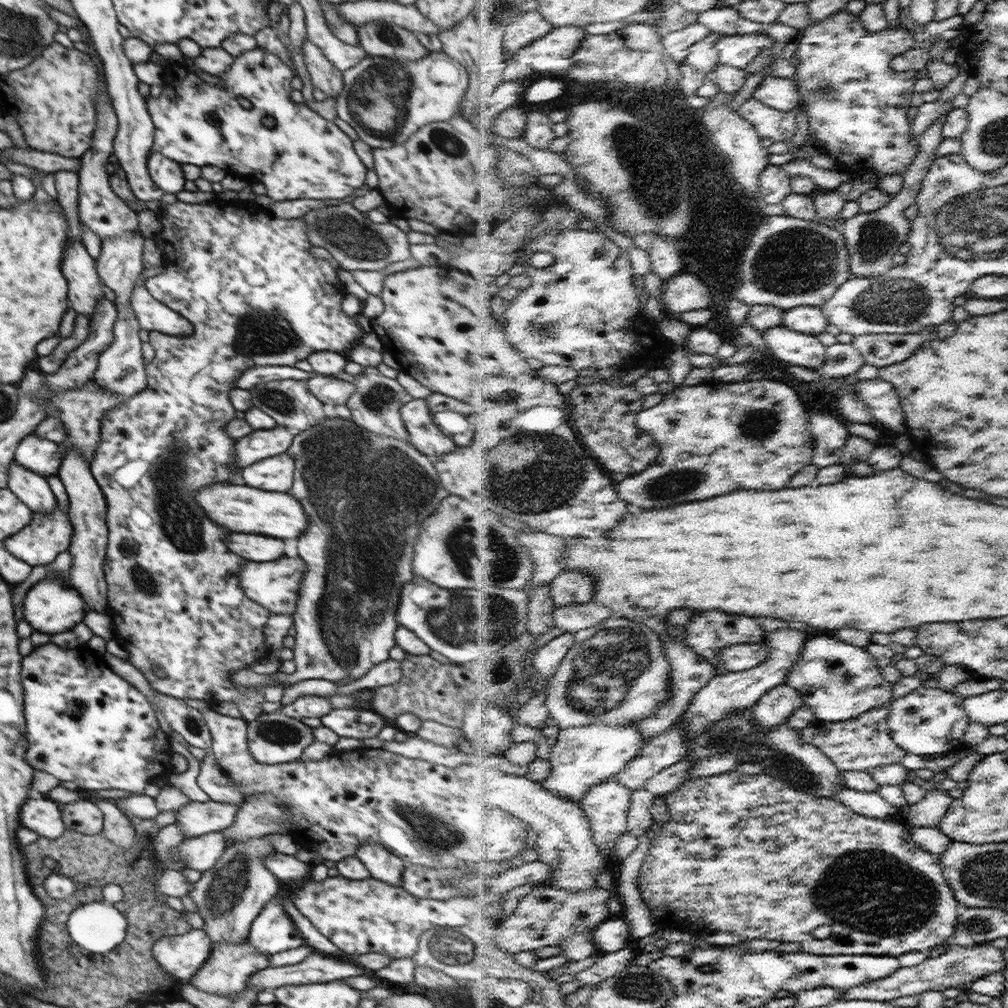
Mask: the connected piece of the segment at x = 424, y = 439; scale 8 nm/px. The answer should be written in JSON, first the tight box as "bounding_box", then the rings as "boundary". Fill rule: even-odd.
{"bounding_box":[399,399,457,459],"boundary":[[[412,399],[404,406],[400,406],[399,412],[404,420],[410,441],[421,454],[434,459],[453,452],[457,447],[433,422],[426,399]]]}

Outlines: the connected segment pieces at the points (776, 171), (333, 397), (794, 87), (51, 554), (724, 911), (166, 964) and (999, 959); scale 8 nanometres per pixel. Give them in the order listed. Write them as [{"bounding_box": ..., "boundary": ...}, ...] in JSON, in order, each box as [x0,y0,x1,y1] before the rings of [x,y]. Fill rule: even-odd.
[{"bounding_box":[760,164,793,204],"boundary":[[[770,164],[762,174],[760,194],[769,204],[783,204],[793,193],[793,176],[780,165]]]},{"bounding_box":[307,375,356,404],"boundary":[[[316,375],[307,380],[308,390],[324,404],[345,404],[356,392],[356,385],[340,378]]]},{"bounding_box":[754,72,802,112],"boundary":[[[770,72],[754,94],[757,100],[772,105],[782,112],[798,110],[802,100],[796,77],[783,78],[773,76]]]},{"bounding_box":[4,503,74,566],"boundary":[[[59,503],[54,505],[54,509],[50,513],[35,512],[30,520],[30,524],[19,530],[14,536],[4,539],[4,547],[8,549],[16,558],[20,558],[23,562],[30,566],[48,565],[52,563],[61,552],[66,552],[74,534],[74,526],[70,522],[68,516],[69,509],[62,507]]]},{"bounding_box":[640,770,959,956],"boundary":[[[740,770],[730,771],[727,773],[722,773],[719,775],[710,775],[707,777],[698,777],[698,779],[688,779],[684,782],[682,786],[674,792],[671,792],[665,797],[667,806],[671,809],[671,818],[667,823],[657,831],[656,837],[652,841],[652,848],[650,848],[650,854],[644,868],[642,868],[640,883],[642,883],[642,891],[644,893],[644,899],[654,917],[657,919],[657,924],[661,929],[673,929],[682,930],[695,933],[714,933],[718,932],[728,932],[733,935],[738,935],[744,937],[744,939],[754,940],[754,939],[769,939],[774,941],[781,941],[782,943],[796,943],[801,944],[803,952],[815,953],[816,955],[890,955],[890,956],[902,956],[908,952],[922,952],[930,951],[938,944],[944,943],[946,940],[951,940],[951,937],[955,935],[956,923],[959,922],[959,916],[956,913],[956,907],[958,904],[958,898],[955,896],[954,890],[951,885],[948,884],[948,880],[943,873],[942,860],[940,860],[941,855],[932,854],[924,850],[915,837],[912,836],[912,826],[908,825],[901,818],[892,819],[882,819],[871,816],[866,816],[864,813],[856,812],[851,806],[848,806],[844,801],[840,801],[838,798],[834,797],[822,797],[812,793],[804,792],[803,790],[797,789],[794,785],[784,782],[779,778],[770,776],[768,773],[764,772],[762,774],[742,774]],[[825,924],[826,926],[831,926],[833,929],[833,934],[825,940],[818,938],[816,936],[816,930]]]},{"bounding_box":[152,928,213,982],"boundary":[[[190,928],[181,936],[161,937],[152,946],[152,955],[172,978],[188,982],[213,952],[212,940],[202,929]]]},{"bounding_box":[841,943,1006,1000],"boundary":[[[980,943],[974,946],[950,945],[948,951],[942,955],[928,957],[919,966],[912,968],[903,967],[895,975],[888,979],[878,980],[875,983],[867,983],[862,987],[847,990],[841,999],[862,1000],[894,1000],[902,996],[916,996],[926,990],[944,991],[946,988],[963,988],[966,983],[974,982],[978,977],[1005,969],[1006,958],[1002,950],[990,943]]]}]

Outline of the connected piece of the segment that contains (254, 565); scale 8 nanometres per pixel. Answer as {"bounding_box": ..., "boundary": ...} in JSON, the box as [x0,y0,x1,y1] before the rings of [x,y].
{"bounding_box":[240,557,308,614],"boundary":[[[281,557],[269,562],[249,561],[240,571],[240,586],[250,600],[267,608],[274,614],[290,614],[296,612],[296,602],[299,598],[300,582],[308,572],[307,565],[298,558]]]}

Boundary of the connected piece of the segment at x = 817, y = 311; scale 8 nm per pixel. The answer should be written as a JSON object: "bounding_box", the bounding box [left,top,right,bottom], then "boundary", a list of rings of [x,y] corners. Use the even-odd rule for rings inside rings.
{"bounding_box":[783,305,831,335],"boundary":[[[802,305],[788,310],[783,324],[800,332],[819,335],[828,330],[831,322],[823,307]]]}

